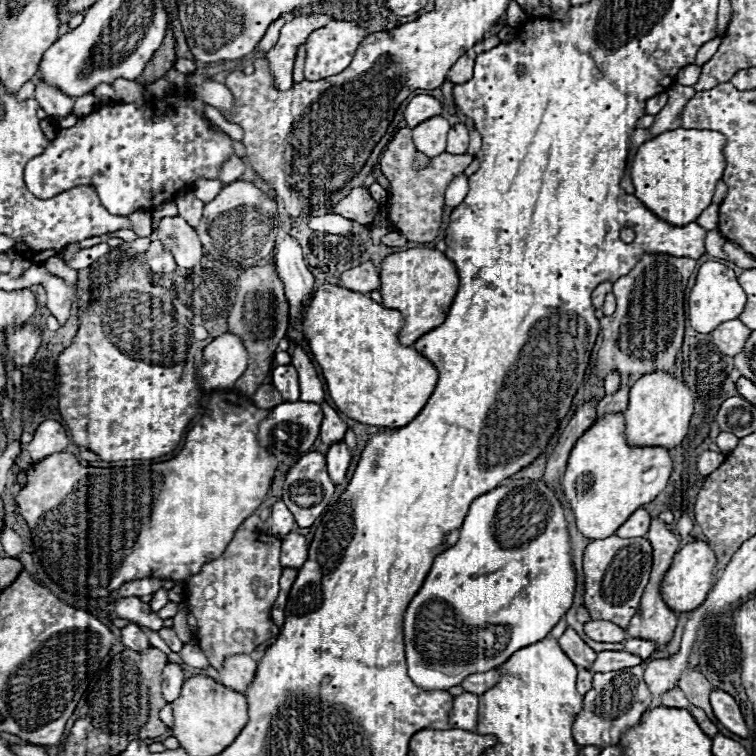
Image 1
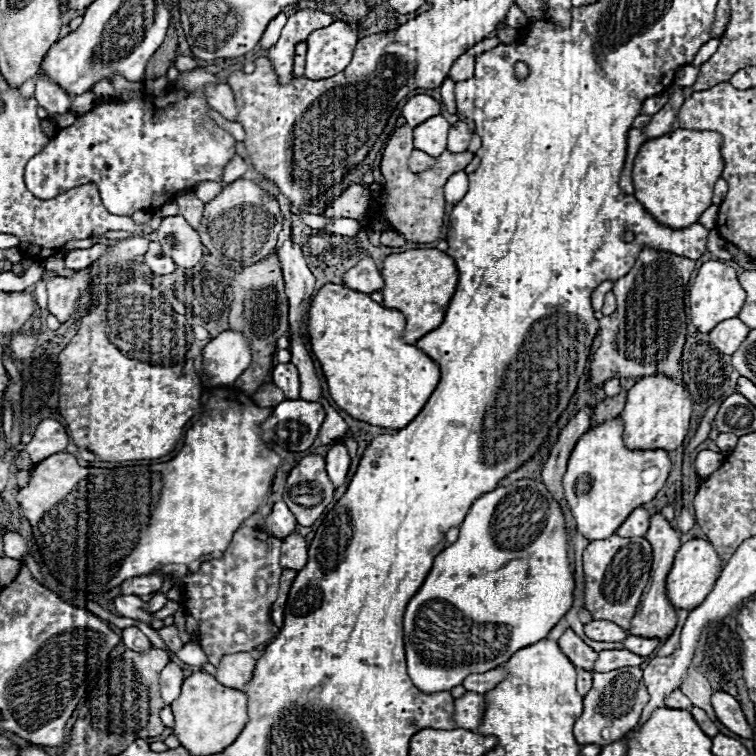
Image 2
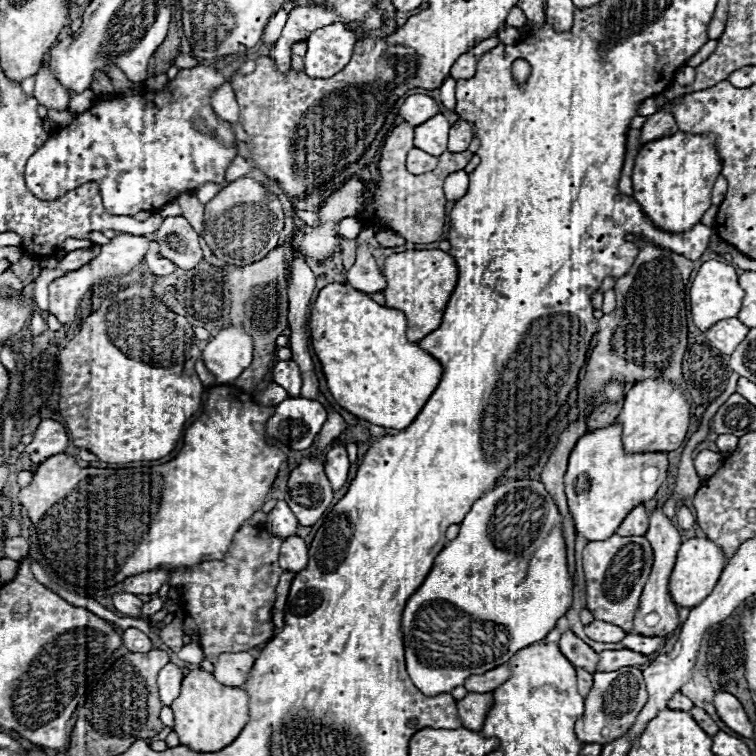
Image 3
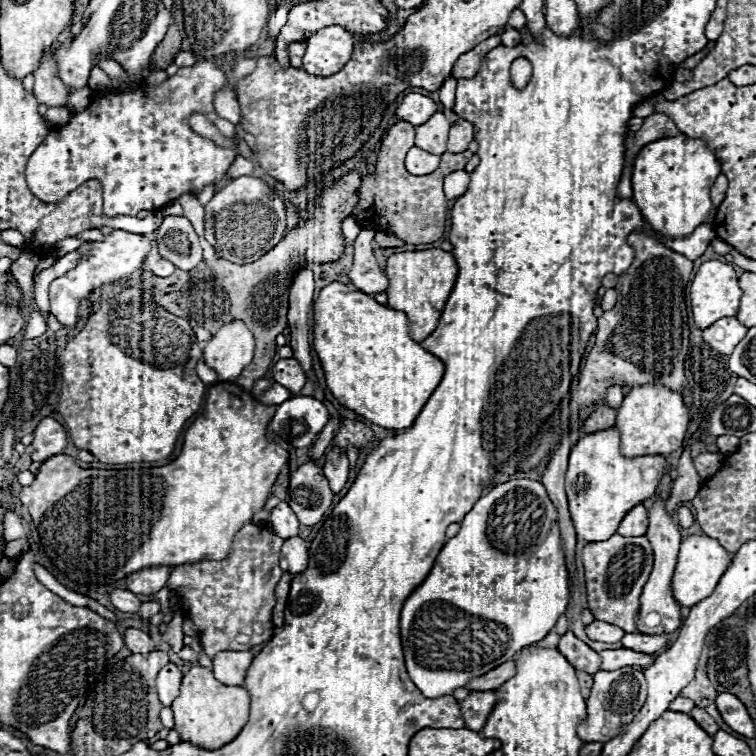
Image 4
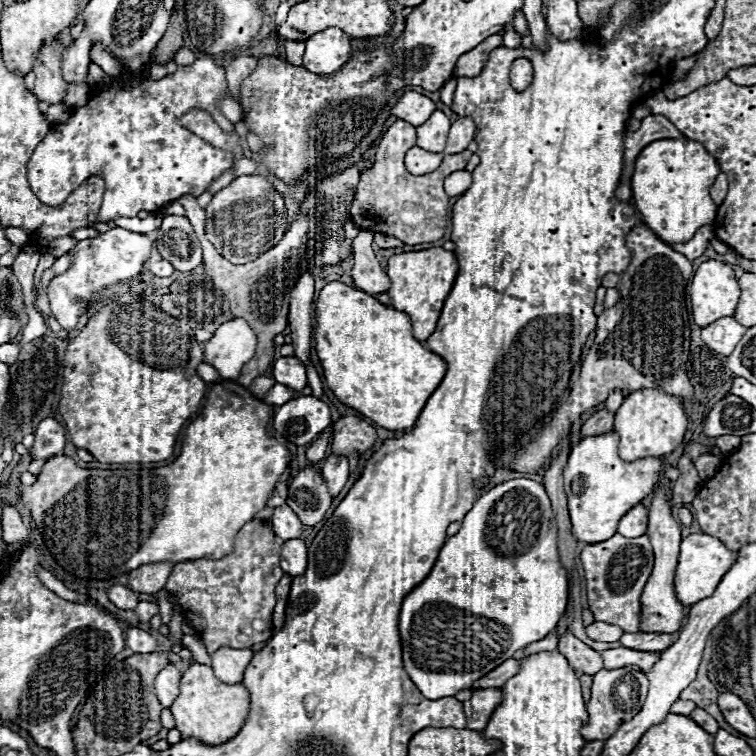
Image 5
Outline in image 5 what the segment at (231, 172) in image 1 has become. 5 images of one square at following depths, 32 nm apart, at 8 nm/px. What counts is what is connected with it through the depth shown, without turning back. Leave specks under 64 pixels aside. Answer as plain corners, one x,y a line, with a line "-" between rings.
240,158
234,166
234,176
240,176
240,174
254,174
256,170
256,162
254,160
248,160
248,158

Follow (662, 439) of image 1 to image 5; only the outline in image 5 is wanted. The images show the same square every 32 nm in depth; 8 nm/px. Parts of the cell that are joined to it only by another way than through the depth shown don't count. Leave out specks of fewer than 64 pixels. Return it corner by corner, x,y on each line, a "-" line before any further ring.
656,388
634,390
624,398
614,420
614,430
620,436
620,456
630,462
646,456
670,454
682,444
686,434
686,424
688,424
688,416
680,398
672,394
664,394
664,390
656,390

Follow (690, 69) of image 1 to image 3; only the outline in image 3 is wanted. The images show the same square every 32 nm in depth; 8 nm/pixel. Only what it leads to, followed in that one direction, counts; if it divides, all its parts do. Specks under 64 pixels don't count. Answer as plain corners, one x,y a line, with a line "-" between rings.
682,66
682,68
676,72
674,82
680,84
680,86
688,86
688,84
694,82
694,78
696,78
696,70
690,68
690,66

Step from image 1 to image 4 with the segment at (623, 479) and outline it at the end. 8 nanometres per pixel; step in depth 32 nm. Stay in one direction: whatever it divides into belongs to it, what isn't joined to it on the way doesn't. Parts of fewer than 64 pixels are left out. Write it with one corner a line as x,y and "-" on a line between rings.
616,426
600,430
600,434
586,434
570,452
566,470
566,494
572,522
578,538
586,542
608,540
622,522
624,514
636,504
652,498
666,472
666,458
662,454
626,458
620,452
620,430

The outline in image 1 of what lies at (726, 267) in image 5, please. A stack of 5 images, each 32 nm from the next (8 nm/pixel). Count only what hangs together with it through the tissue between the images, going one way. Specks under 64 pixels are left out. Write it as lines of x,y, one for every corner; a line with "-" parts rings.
704,262
698,270
696,284
690,292
690,324
700,334
710,334
720,326
720,322
728,322
728,318
738,318
746,306
746,294
736,282
736,274
732,268
720,262

